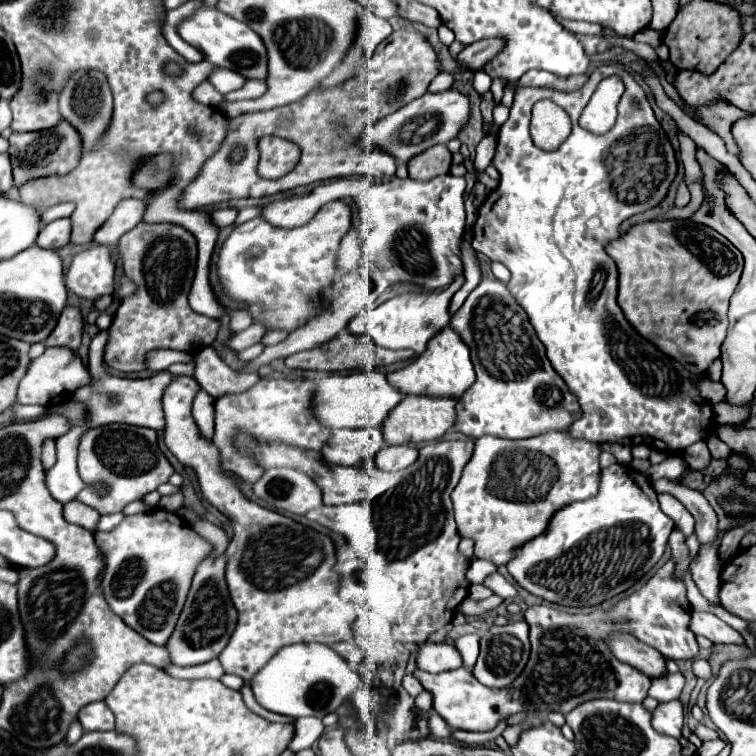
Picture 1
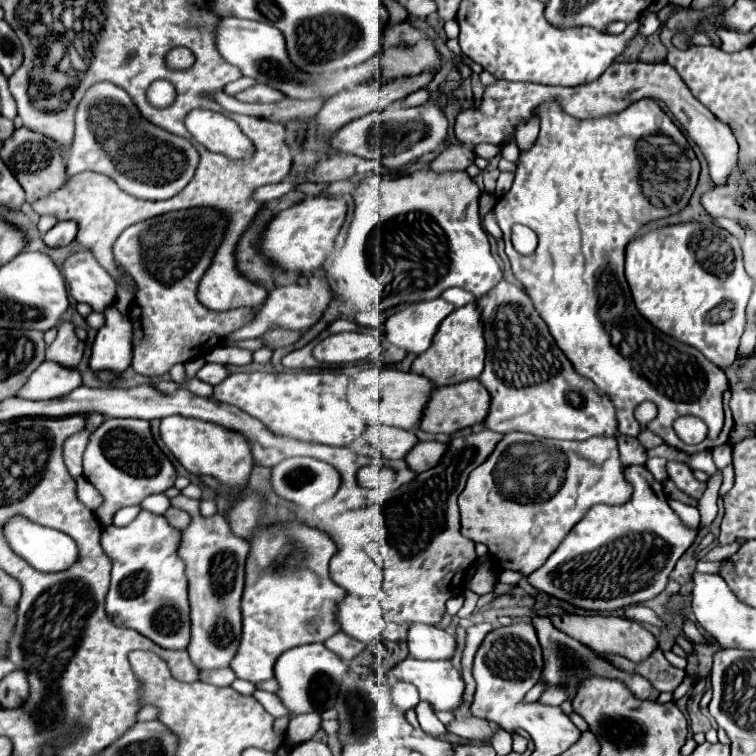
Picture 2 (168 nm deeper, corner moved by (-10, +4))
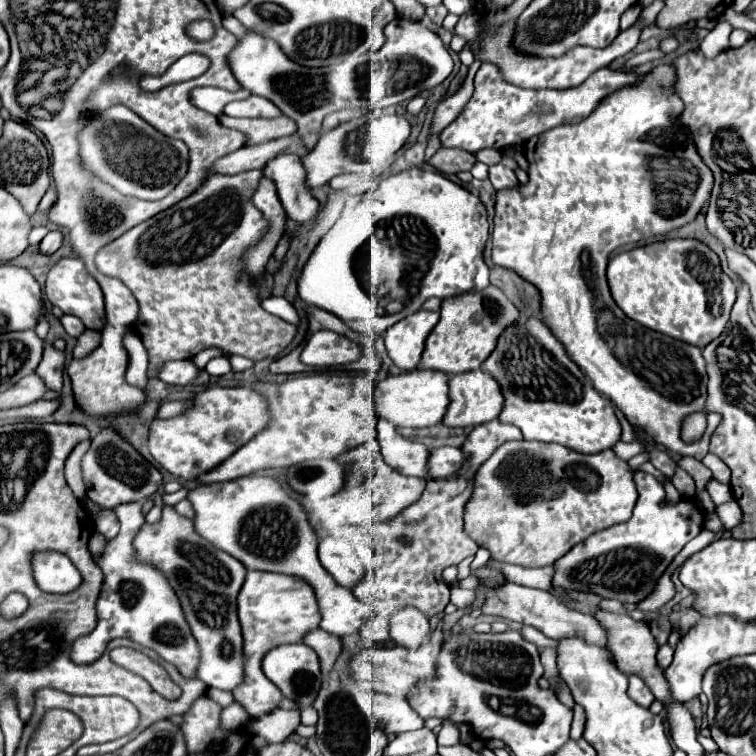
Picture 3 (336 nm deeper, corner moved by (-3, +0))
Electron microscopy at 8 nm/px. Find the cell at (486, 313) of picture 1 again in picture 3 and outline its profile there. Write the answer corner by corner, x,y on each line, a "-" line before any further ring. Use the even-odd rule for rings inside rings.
529,318
507,328
481,368
489,372
503,390
505,406
499,418
521,428
525,440
557,442
581,454
613,448
621,440
621,424
611,402
595,392
589,378
569,358
565,346
545,322

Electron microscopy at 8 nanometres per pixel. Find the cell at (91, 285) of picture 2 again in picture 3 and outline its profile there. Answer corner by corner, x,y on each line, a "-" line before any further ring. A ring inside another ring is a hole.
61,258
47,274
45,288
43,288
45,298
61,308
63,314
77,316
87,330
103,330
105,326
105,304
103,304
103,292
97,284
97,280
85,270
85,264
81,258

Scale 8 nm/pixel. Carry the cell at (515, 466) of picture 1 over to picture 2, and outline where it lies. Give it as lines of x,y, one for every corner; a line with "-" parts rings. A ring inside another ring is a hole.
504,434
492,456
484,460
468,476
466,488
462,490
458,504
462,516
462,534
474,542
488,546
488,554
496,568
516,570
530,574
544,564
544,560
558,548
564,536
576,522
588,512
590,506
602,504
624,504
632,494
632,486
624,478
624,466
618,458
616,436
596,436
584,442
566,440
540,440
532,434

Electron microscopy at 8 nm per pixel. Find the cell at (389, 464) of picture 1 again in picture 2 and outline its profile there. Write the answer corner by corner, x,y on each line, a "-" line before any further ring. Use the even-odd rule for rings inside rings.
430,440
430,442
418,442
416,448
412,448
412,452
408,452
408,456
404,456
404,462
414,470
414,472
424,472
432,466
438,464
440,456
444,454
446,444

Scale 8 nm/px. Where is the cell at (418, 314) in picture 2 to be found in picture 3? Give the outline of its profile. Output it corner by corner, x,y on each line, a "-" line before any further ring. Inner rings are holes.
419,310
391,326
385,334
385,348
393,364
401,370
415,370
429,332
439,322
440,312

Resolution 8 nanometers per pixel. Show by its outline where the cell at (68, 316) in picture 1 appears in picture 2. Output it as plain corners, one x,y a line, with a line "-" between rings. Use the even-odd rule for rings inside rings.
60,322
58,324
58,336
52,346
46,348
46,360
58,362
68,368
76,368
82,360
86,344
76,336
72,322

